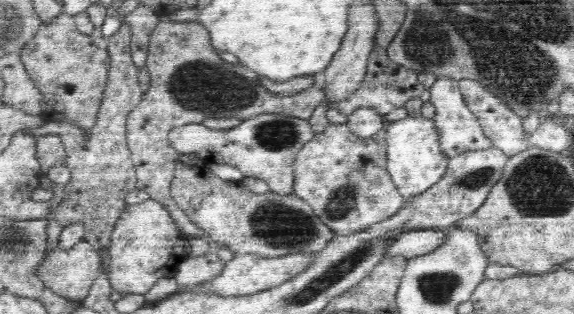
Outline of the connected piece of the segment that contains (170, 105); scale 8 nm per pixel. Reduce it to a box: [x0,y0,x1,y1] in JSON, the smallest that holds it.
[126,16,325,239]

